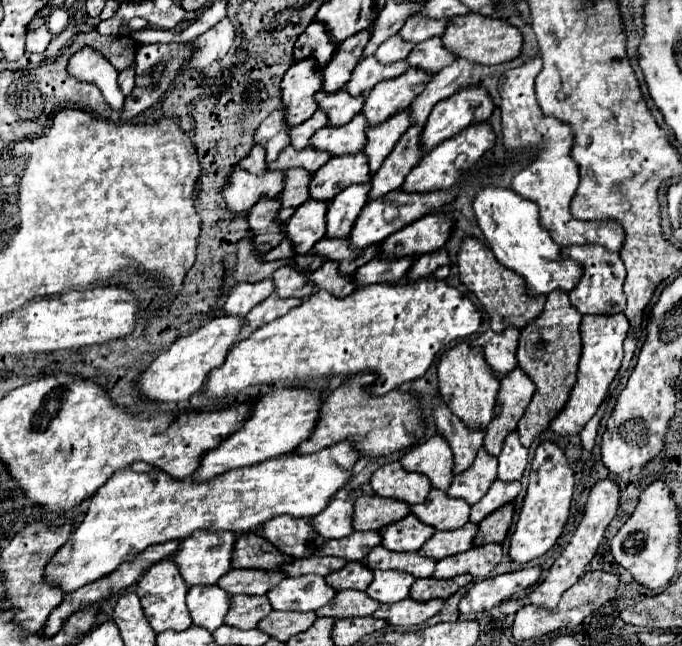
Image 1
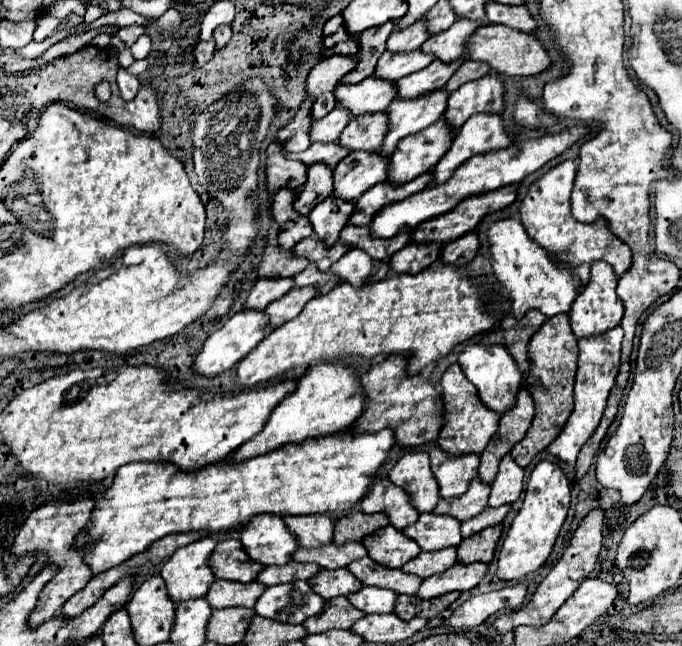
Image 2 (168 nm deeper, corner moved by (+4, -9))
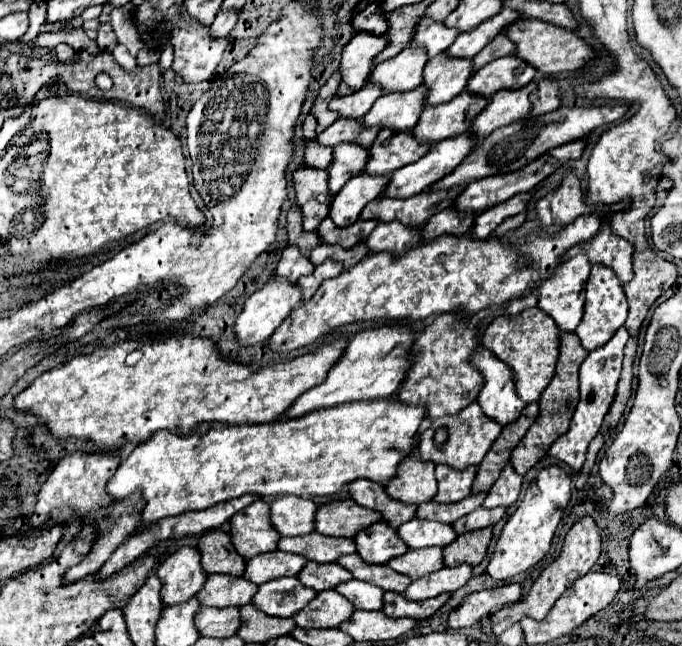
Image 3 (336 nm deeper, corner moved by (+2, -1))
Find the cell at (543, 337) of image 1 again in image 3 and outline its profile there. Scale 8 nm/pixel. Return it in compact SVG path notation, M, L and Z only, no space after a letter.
M561 331L559 343L561 343L559 345L559 361L557 361L555 375L553 375L551 383L541 393L541 399L539 399L539 417L535 419L535 423L531 425L531 429L527 431L527 435L521 439L521 443L511 453L511 465L515 467L515 471L519 475L525 475L549 451L551 443L555 439L559 439L563 433L567 433L569 421L571 421L573 411L575 411L575 407L579 403L579 379L577 379L577 371L579 371L579 365L581 365L583 357L587 355L587 351L583 349L583 345L581 345L581 341L579 341L579 337L575 333Z

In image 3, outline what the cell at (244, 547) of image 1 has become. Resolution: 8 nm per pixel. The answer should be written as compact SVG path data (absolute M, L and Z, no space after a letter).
M209 531L201 537L197 549L201 553L201 565L209 575L225 573L225 575L241 577L245 573L247 561L239 553L235 553L229 533Z

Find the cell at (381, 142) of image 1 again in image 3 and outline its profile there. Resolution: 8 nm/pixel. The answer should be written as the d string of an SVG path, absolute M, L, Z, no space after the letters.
M445 53L429 59L423 71L423 87L427 87L423 109L451 101L459 91L465 89L469 77L471 59L449 59Z

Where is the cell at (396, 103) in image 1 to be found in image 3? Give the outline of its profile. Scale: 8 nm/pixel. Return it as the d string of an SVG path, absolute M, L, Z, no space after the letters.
M501 9L495 17L491 17L487 23L479 25L479 29L471 29L471 33L461 33L455 43L445 51L447 57L473 57L475 53L479 53L491 39L495 39L499 35L499 29L503 29L503 25L507 25L507 21L517 21L521 15L511 11L511 9Z

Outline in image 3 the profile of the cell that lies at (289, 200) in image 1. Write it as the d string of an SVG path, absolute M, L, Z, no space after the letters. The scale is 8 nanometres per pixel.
M335 145L333 147L333 163L329 165L329 191L331 195L339 193L339 189L363 169L363 157L367 157L367 149L361 145Z

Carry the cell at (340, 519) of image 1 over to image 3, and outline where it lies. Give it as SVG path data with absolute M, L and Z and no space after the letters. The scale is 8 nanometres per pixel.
M279 497L279 501L271 501L271 523L283 537L297 537L315 531L315 515L317 505L311 499L303 497Z

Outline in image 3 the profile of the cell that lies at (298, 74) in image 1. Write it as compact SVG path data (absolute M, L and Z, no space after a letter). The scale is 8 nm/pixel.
M357 33L343 49L341 63L339 63L339 75L341 83L337 89L337 97L351 95L359 91L365 85L367 73L373 69L371 61L377 53L383 51L383 37L375 37L371 33Z

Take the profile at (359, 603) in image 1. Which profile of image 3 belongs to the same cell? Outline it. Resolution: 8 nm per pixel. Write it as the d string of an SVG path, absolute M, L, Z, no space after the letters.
M321 591L317 593L315 601L301 609L293 619L297 627L311 629L311 627L339 627L347 617L351 617L355 611L355 605L347 601L341 593L333 591Z

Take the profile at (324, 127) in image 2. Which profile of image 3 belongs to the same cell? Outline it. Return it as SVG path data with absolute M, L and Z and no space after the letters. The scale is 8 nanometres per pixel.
M365 85L353 95L333 97L333 101L329 103L329 111L339 113L339 117L343 119L359 119L363 117L363 113L367 113L367 109L371 109L379 95L383 95L381 89L375 89L375 85Z

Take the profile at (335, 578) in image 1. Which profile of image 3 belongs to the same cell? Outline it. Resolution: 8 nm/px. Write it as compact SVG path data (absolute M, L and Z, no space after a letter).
M307 561L307 565L301 569L297 577L303 585L315 591L335 589L339 583L353 579L351 573L343 569L339 563L315 563L315 561Z

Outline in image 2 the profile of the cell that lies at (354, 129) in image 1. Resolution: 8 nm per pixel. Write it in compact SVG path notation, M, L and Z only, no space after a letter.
M385 111L357 115L341 133L339 145L353 151L377 151L381 147L381 141L385 139L385 125L389 125L389 117Z

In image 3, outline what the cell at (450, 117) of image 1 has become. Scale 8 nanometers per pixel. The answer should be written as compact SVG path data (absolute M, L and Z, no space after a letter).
M511 55L503 59L495 59L487 63L483 69L475 71L467 81L467 91L479 97L493 97L501 89L521 89L525 87L533 77L535 69Z

